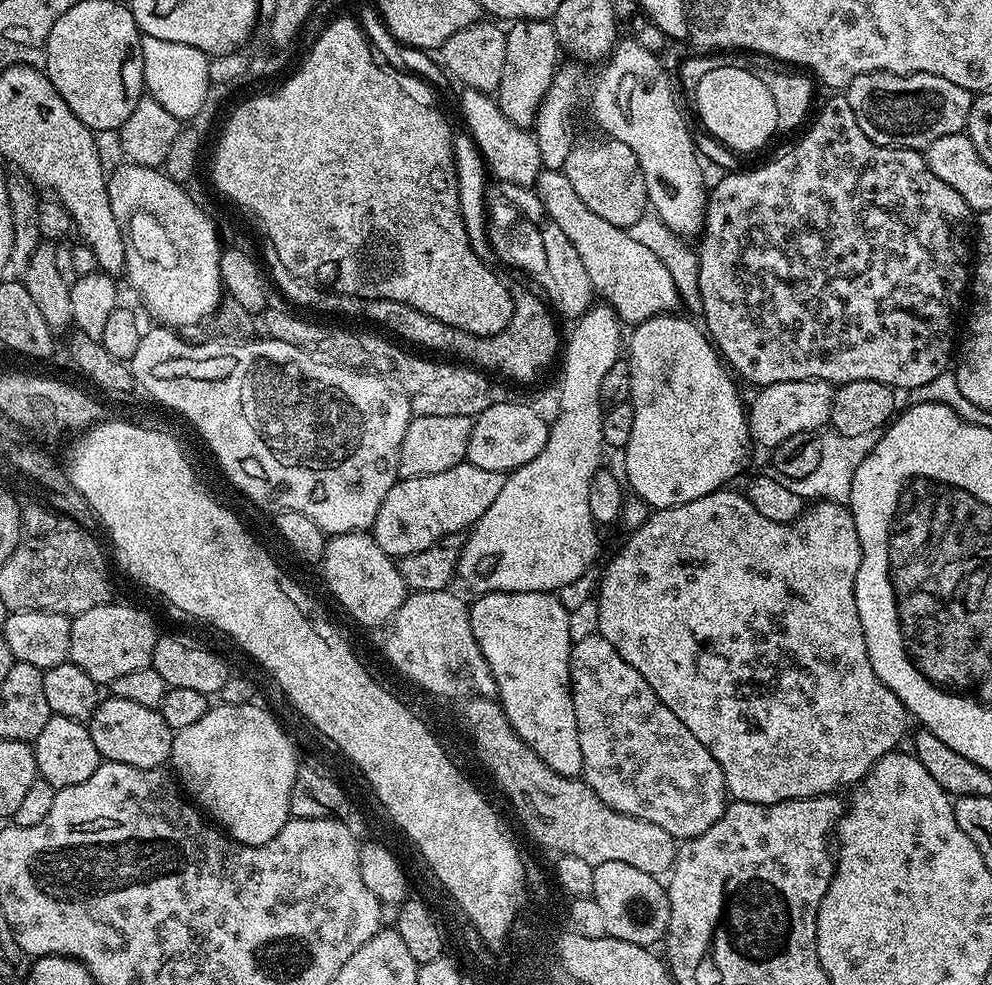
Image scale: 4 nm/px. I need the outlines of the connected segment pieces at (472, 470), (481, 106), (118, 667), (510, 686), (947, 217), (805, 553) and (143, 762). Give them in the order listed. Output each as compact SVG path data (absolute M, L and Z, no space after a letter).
M467 462L454 466L450 470L442 470L442 474L406 476L397 479L396 485L390 490L390 494L386 494L382 502L382 510L378 510L378 518L372 523L370 535L378 542L382 551L393 558L414 554L418 550L426 550L426 546L434 546L434 542L447 536L463 533L471 529L473 524L478 523L482 514L486 514L486 510L494 506L494 498L502 494L505 479L505 473L482 470Z
M464 88L461 93L460 108L464 111L464 124L468 127L467 135L479 148L487 171L493 177L496 175L497 181L526 188L533 187L538 174L544 168L535 135L510 122L510 118L502 114L500 105L489 93L479 92L473 88Z
M116 603L94 606L94 610L71 617L68 660L86 670L97 686L110 686L114 678L122 678L122 674L134 674L134 670L152 667L158 635L155 622L132 604Z
M485 592L477 595L473 600L476 601L471 601L468 610L470 630L474 630L474 638L490 666L492 677L496 683L498 703L503 708L510 726L514 726L518 738L522 738L522 742L526 742L530 746L530 750L534 750L534 754L538 754L538 758L542 758L542 762L546 762L546 766L550 766L550 770L563 776L579 777L583 773L584 767L582 766L582 746L578 746L578 722L574 718L572 683L570 682L570 654L572 653L574 635L572 636L572 624L568 621L571 620L570 613L566 610L566 606L562 606L559 595L551 592Z
M836 94L833 100L828 100L824 104L824 109L820 112L820 117L816 121L811 121L812 129L800 140L797 148L789 150L785 156L780 156L777 160L772 160L769 164L764 164L761 168L752 168L749 172L740 172L741 170L732 170L724 176L716 185L711 185L710 191L706 196L706 207L704 209L704 226L702 235L699 237L698 255L700 260L700 269L698 270L698 286L700 287L700 296L702 300L702 320L706 325L706 331L713 344L716 345L725 365L730 366L731 371L735 373L741 381L749 380L755 386L773 384L774 382L794 382L795 380L824 380L833 386L839 386L846 382L858 382L859 380L869 380L870 382L882 382L894 390L911 390L918 386L926 386L938 378L938 374L949 371L950 365L954 360L954 349L957 347L956 340L956 319L960 316L960 307L964 304L964 295L967 297L970 292L970 269L974 264L974 209L958 194L958 190L950 190L942 178L935 176L928 168L928 161L923 155L914 148L887 148L878 146L858 126L858 118L854 118L854 110L850 110L850 102L847 95Z
M732 490L711 492L706 494L706 498L698 498L694 502L686 502L682 506L657 508L649 515L647 522L641 528L635 529L629 535L632 537L621 546L620 553L609 562L604 577L599 577L598 580L598 595L594 600L594 605L596 604L596 624L600 627L597 628L598 635L606 638L606 642L610 642L610 646L614 646L614 650L618 650L621 658L626 662L630 662L630 666L634 666L634 670L638 670L638 674L642 674L642 678L646 678L646 682L652 687L654 694L658 694L658 698L663 704L670 706L674 718L678 718L678 722L682 722L682 726L686 726L686 730L690 730L690 734L694 734L694 738L698 738L698 742L702 742L702 746L706 746L706 750L710 750L714 762L718 762L718 766L722 770L724 784L728 788L728 795L733 801L777 804L787 800L805 800L811 796L827 796L840 790L836 788L846 787L845 789L847 789L849 786L855 786L864 779L864 775L887 752L897 751L899 739L909 731L910 717L908 711L904 708L904 703L880 681L878 674L874 674L874 666L870 666L870 654L866 650L866 638L862 634L862 622L858 618L858 606L854 598L854 582L858 578L858 566L862 558L862 550L858 542L858 530L851 511L845 505L834 503L833 500L821 500L805 507L799 520L794 521L794 523L779 524L778 522L770 522L770 518L762 518L762 514L758 514L758 510L754 510L754 506L749 502L747 495L740 493L739 496L736 492L728 491Z
M109 695L101 699L86 723L90 738L94 738L94 746L98 746L98 754L105 761L122 762L135 768L159 768L169 763L174 729L166 722L163 711Z

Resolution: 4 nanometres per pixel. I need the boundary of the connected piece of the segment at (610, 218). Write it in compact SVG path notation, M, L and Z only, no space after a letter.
M604 138L601 141L601 144L577 143L573 146L566 154L562 171L570 178L574 194L582 198L589 210L594 210L598 218L606 218L610 226L628 230L649 211L646 178L634 150L630 150L624 140Z

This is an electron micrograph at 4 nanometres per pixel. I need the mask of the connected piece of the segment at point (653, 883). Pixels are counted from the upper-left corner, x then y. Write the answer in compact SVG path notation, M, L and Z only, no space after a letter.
M602 862L595 865L593 876L591 897L598 902L598 907L602 910L609 936L618 938L622 942L634 942L643 948L656 946L659 940L661 943L667 937L670 922L668 889L657 877L646 874L646 870L637 870L635 866L629 866L626 862Z

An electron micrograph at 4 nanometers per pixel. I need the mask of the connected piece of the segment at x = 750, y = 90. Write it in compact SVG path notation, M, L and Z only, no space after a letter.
M724 64L721 68L712 68L709 72L699 73L700 81L694 89L696 96L696 112L704 123L704 128L709 137L725 144L737 154L743 152L756 152L772 135L778 132L778 110L774 107L774 97L770 90L766 90L766 82L755 71L748 68L735 68L732 64Z

